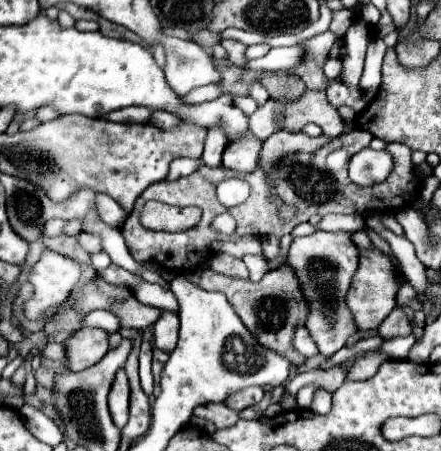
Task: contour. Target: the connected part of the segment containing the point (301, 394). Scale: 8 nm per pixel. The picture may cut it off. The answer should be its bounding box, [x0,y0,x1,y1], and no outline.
[297,386,317,410]

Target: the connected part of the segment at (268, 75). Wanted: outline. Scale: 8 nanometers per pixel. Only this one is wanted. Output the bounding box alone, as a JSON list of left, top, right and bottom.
[259,72,307,100]

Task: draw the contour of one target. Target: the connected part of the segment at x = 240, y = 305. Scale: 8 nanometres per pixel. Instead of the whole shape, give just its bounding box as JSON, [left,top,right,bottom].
[199,266,309,364]

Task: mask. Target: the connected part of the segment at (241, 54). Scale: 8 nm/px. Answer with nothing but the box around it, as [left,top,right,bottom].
[221,40,247,68]

